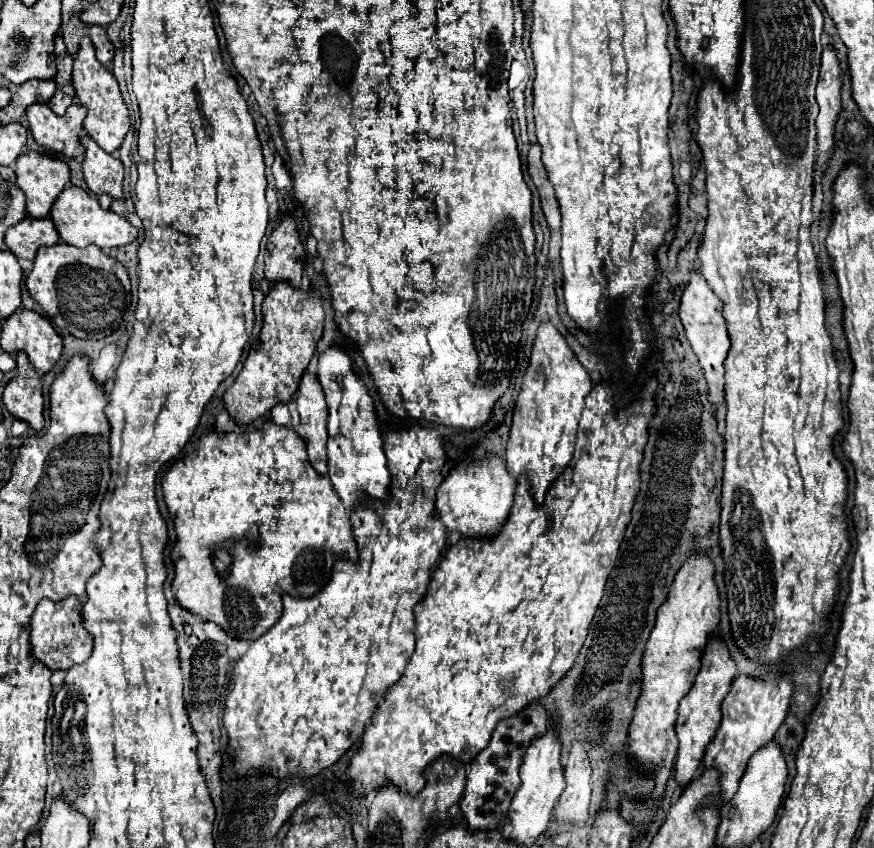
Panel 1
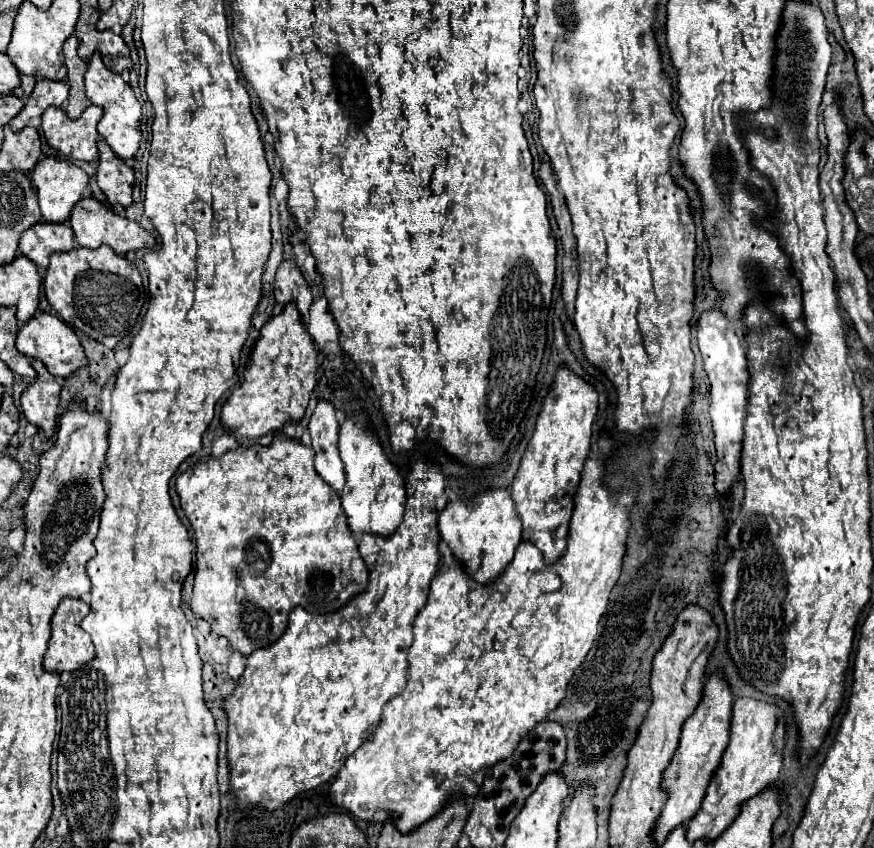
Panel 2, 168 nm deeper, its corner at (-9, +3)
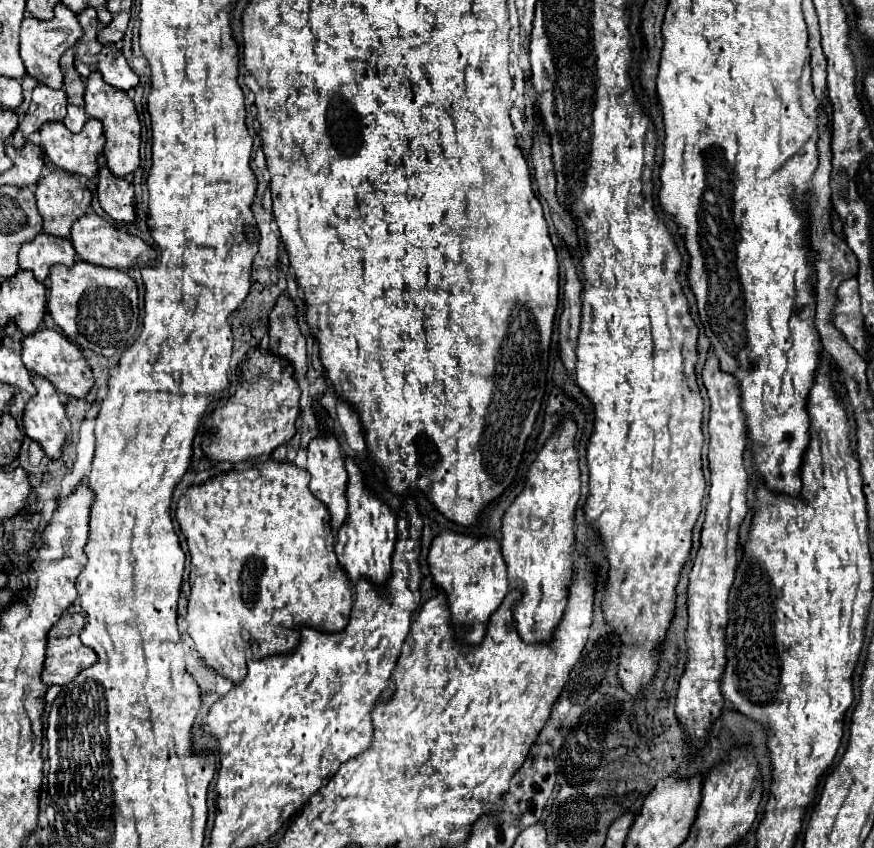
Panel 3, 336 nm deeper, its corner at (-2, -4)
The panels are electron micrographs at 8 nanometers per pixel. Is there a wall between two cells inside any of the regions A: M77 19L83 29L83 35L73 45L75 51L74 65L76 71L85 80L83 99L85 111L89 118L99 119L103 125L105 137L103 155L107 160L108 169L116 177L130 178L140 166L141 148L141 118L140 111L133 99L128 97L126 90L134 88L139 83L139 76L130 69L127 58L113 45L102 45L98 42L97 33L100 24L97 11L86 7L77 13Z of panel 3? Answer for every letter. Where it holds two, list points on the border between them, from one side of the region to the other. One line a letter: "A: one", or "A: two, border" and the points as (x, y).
A: two, border (85, 80), (96, 70), (111, 86), (116, 86), (125, 91)

